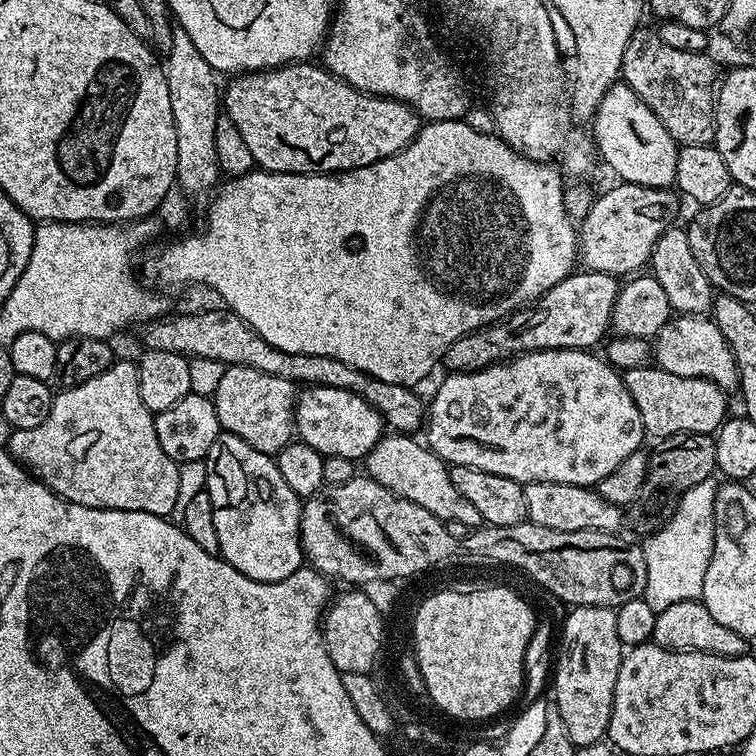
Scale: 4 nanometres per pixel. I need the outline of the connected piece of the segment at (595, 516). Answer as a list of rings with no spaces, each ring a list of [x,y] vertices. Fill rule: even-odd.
[[[538,482],[524,485],[526,494],[526,514],[528,520],[538,526],[546,526],[550,530],[594,530],[595,532],[619,533],[620,523],[625,523],[626,516],[621,505],[606,502],[599,490],[583,484],[567,484],[566,482]]]

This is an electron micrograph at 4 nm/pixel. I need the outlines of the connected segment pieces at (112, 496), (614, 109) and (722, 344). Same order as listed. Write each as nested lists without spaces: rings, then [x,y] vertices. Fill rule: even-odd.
[[[117,359],[94,378],[57,391],[44,421],[38,426],[15,429],[6,447],[9,454],[49,490],[75,504],[134,510],[168,518],[174,510],[174,502],[178,502],[180,465],[162,450],[158,442],[154,413],[146,410],[142,394],[138,394],[138,370],[131,359]]]
[[[617,82],[612,85],[610,90],[606,90],[602,102],[596,107],[596,115],[591,124],[590,132],[594,137],[594,144],[598,149],[599,159],[601,156],[620,175],[617,177],[623,183],[637,184],[647,188],[666,189],[671,189],[675,185],[678,145],[672,139],[672,135],[666,130],[666,126],[662,126],[662,122],[654,114],[654,110],[650,110],[650,106],[646,106],[646,102],[642,102],[638,98],[638,94],[634,94],[634,90],[630,90],[628,84]]]
[[[677,315],[669,319],[654,337],[654,360],[658,367],[670,374],[709,380],[725,390],[735,389],[740,378],[736,359],[726,338],[722,338],[722,330],[705,316]]]

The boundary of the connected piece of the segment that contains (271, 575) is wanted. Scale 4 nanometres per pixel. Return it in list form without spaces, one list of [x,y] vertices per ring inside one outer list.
[[[221,431],[218,447],[211,453],[206,491],[214,506],[214,530],[218,530],[219,555],[234,570],[254,578],[259,584],[290,578],[305,563],[300,543],[301,497],[286,486],[278,474],[275,459],[242,442],[234,434]]]

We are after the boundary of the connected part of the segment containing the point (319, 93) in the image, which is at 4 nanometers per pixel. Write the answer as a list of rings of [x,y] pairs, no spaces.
[[[297,62],[282,68],[236,74],[229,79],[232,81],[228,89],[223,89],[223,111],[230,122],[238,126],[250,149],[253,165],[266,172],[345,172],[358,166],[370,166],[382,158],[390,158],[395,152],[401,152],[419,134],[422,120],[409,104],[393,100],[391,96],[372,96],[368,92],[360,92],[319,63],[312,63]]]

